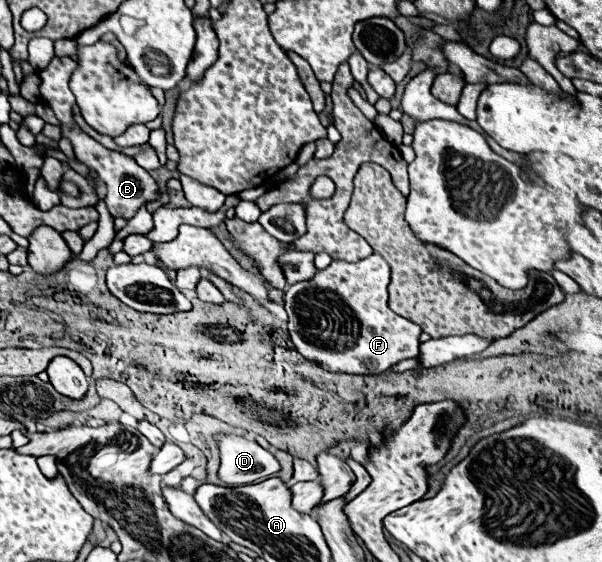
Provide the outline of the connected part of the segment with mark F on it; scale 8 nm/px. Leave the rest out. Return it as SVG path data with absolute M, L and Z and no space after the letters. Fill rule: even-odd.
M371 254L355 264L333 260L325 270L319 270L311 280L297 282L285 290L285 312L289 316L287 330L293 348L305 356L309 362L319 364L327 372L343 374L381 374L393 364L415 358L419 354L419 334L421 330L407 318L397 316L387 306L387 286L391 278L391 268L387 262Z

